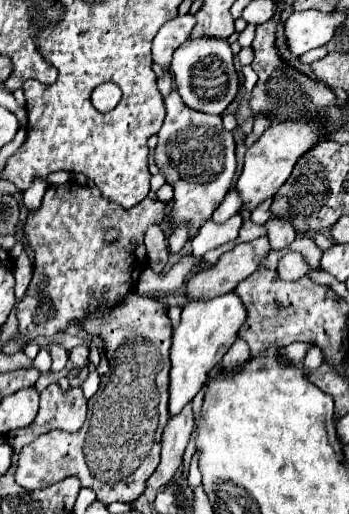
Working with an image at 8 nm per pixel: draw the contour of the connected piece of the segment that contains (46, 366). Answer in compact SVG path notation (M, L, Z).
M41 349L39 355L31 361L29 367L37 367L37 369L41 369L43 373L49 371L49 369L51 369L51 357L49 357L49 353L45 353L45 349Z

